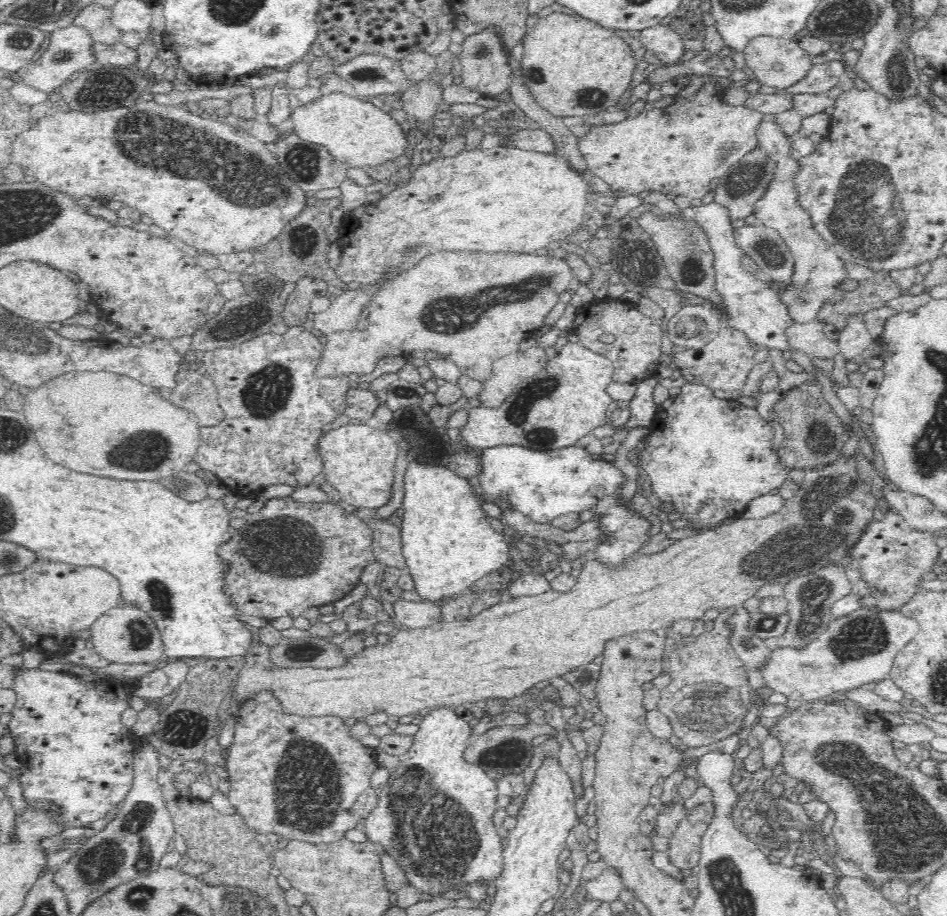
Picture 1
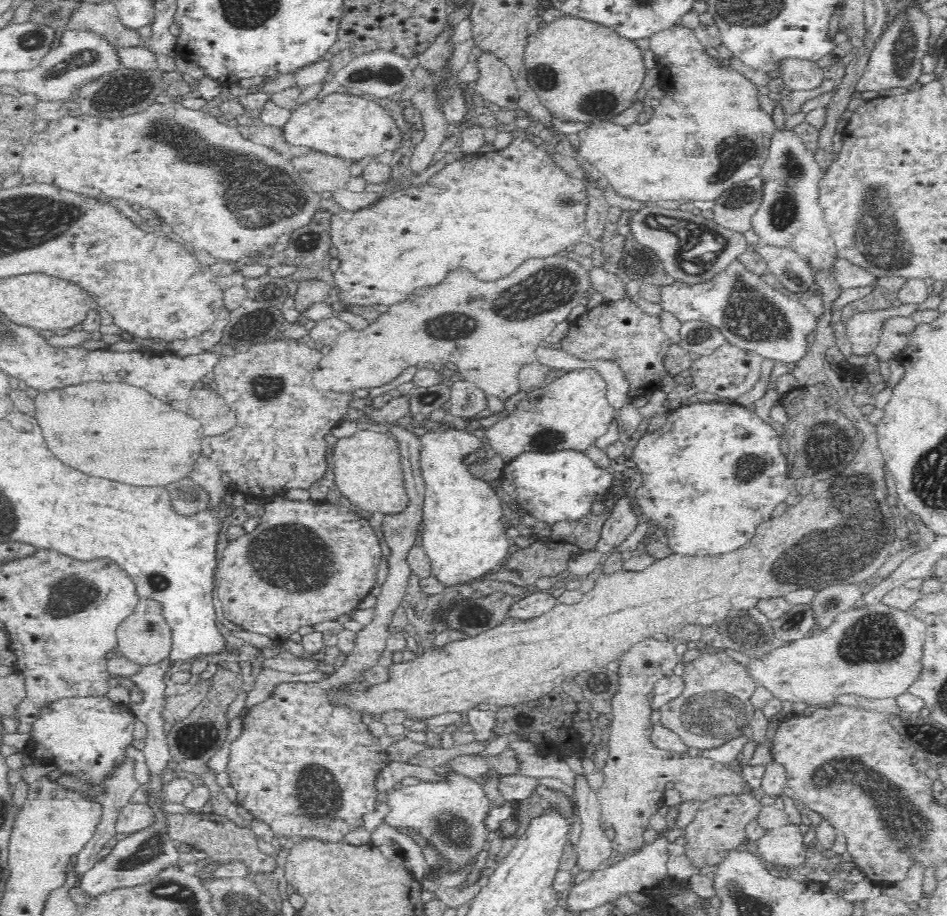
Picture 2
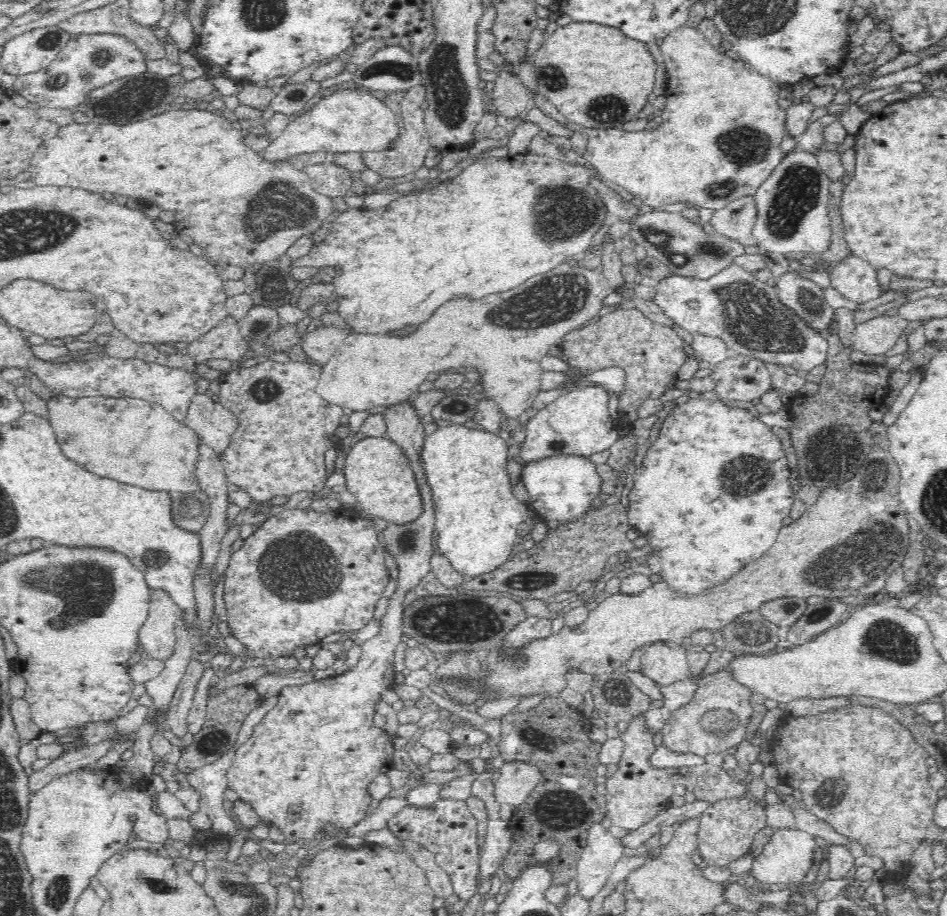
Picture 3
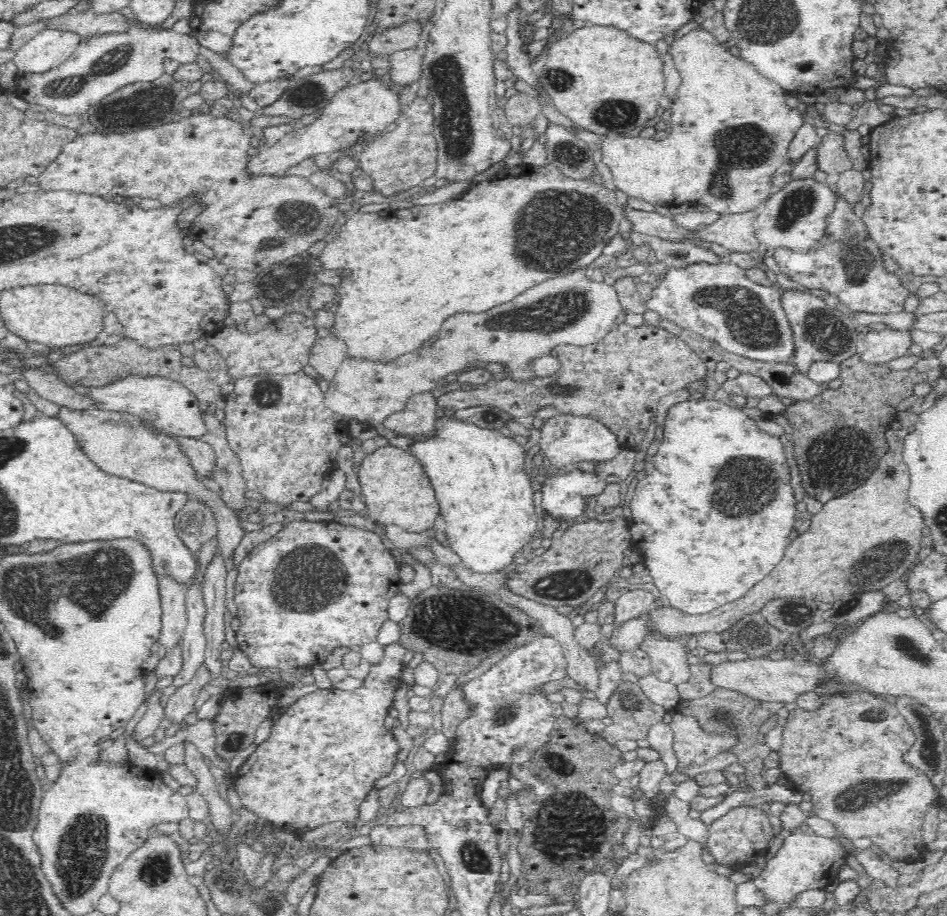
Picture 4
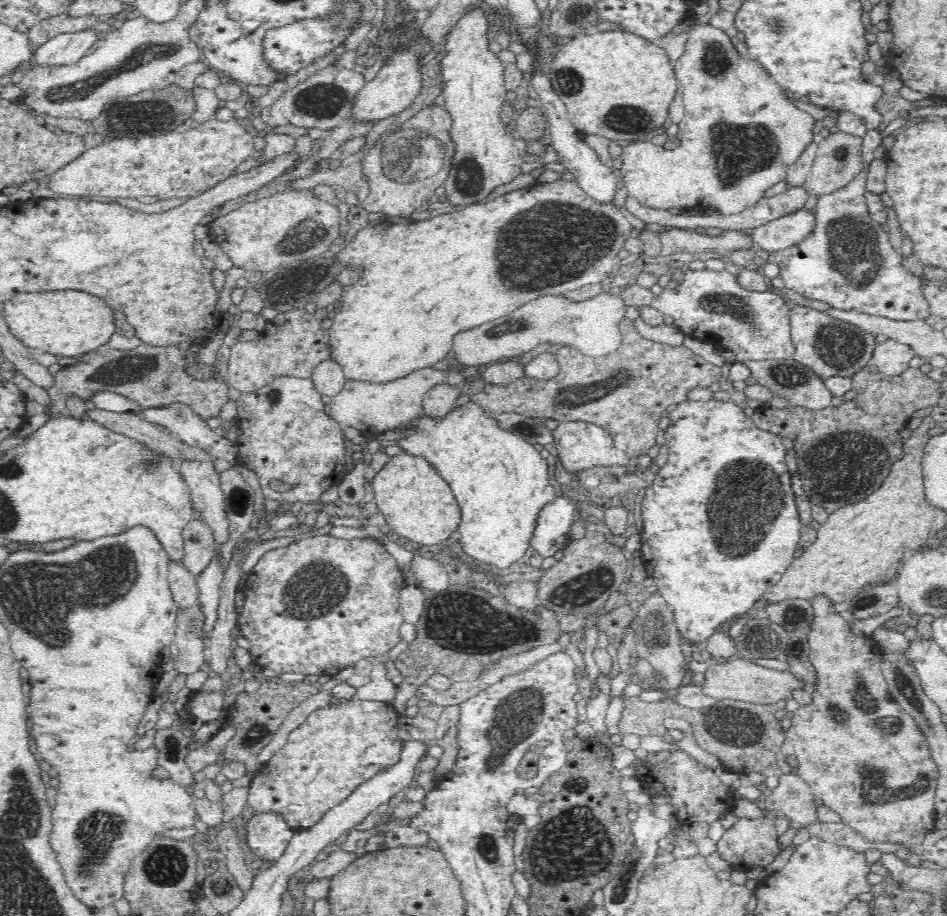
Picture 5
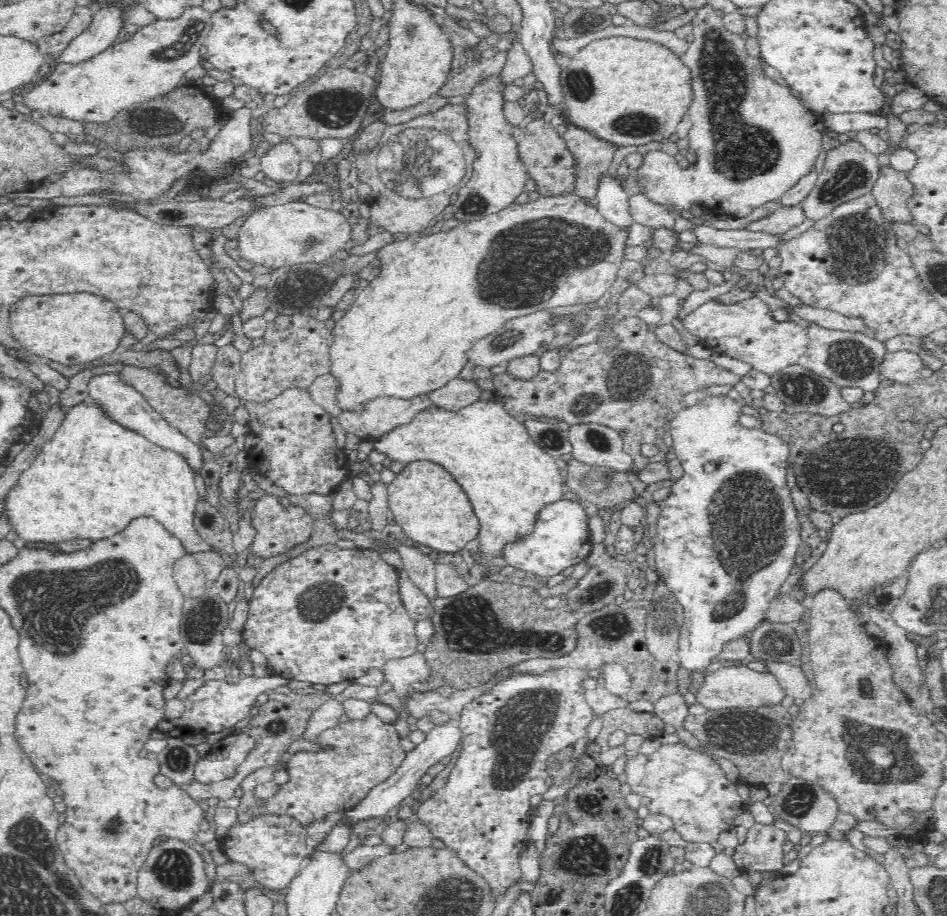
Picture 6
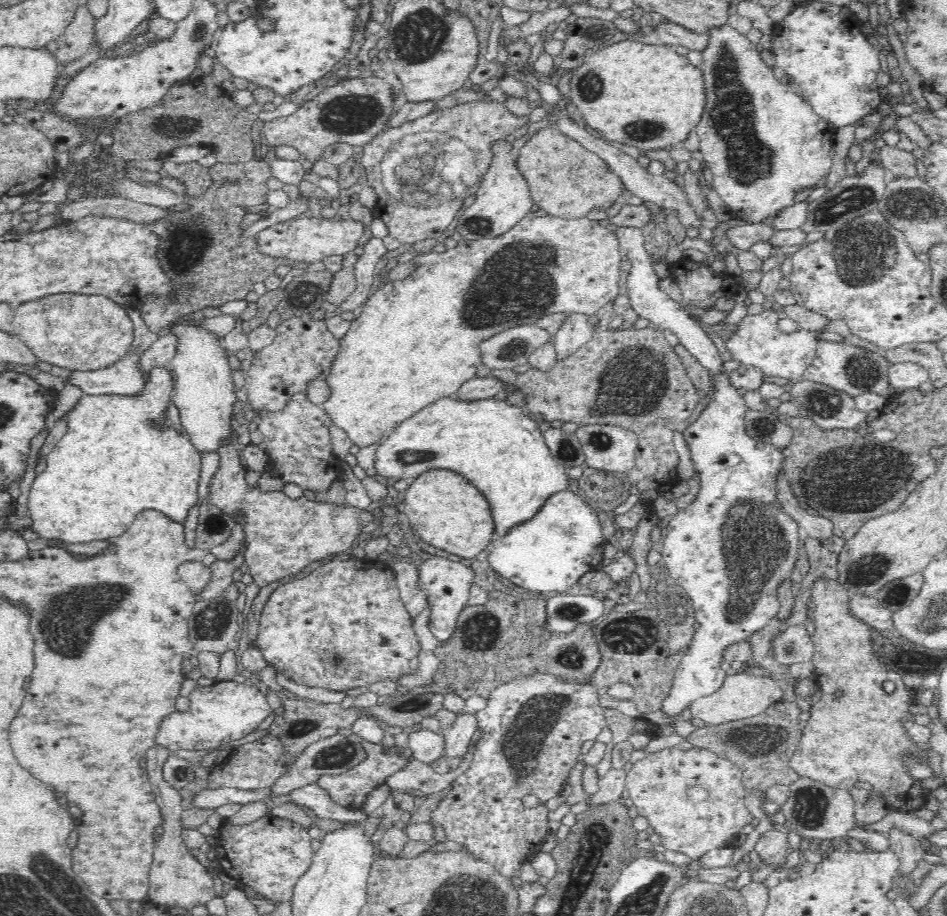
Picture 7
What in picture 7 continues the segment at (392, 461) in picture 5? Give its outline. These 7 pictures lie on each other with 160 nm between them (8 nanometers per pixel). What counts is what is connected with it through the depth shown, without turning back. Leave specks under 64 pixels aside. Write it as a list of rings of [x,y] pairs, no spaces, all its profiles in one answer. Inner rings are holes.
[[[426,469],[408,482],[402,499],[401,512],[408,519],[411,531],[429,546],[470,560],[485,551],[494,536],[488,503],[482,493],[457,472]]]

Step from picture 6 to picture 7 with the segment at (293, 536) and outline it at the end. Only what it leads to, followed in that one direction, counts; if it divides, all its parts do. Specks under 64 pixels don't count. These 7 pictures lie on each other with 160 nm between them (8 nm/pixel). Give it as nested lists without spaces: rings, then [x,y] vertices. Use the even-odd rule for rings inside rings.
[[[233,429],[228,444],[222,444],[217,450],[219,468],[210,485],[209,501],[234,517],[238,512],[243,514],[246,537],[242,555],[259,588],[302,571],[310,562],[324,560],[354,547],[353,542],[358,540],[362,525],[376,522],[374,515],[348,503],[339,506],[328,501],[316,502],[304,496],[294,499],[283,491],[261,492],[255,485],[248,486],[245,466],[248,470],[262,472],[268,460],[265,451],[253,443],[238,450],[234,447],[236,442],[236,431]]]

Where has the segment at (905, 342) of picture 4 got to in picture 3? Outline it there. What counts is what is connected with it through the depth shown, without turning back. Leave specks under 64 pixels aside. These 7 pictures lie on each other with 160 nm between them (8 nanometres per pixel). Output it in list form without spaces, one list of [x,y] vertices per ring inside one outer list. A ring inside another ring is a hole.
[[[899,314],[894,316],[875,316],[856,324],[853,331],[854,349],[864,354],[882,355],[892,349],[901,336],[909,321]]]

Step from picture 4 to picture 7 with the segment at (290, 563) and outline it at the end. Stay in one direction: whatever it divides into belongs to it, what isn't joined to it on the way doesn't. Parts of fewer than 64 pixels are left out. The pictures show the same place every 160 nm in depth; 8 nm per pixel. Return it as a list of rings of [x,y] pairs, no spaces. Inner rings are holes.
[[[332,558],[328,562],[318,564],[312,572],[308,572],[306,576],[296,576],[280,586],[276,586],[272,590],[272,594],[268,596],[262,614],[258,618],[258,632],[256,632],[256,644],[258,650],[262,652],[267,663],[274,667],[277,671],[281,671],[287,678],[294,680],[298,684],[307,687],[328,688],[332,691],[347,692],[350,689],[358,688],[358,686],[368,686],[380,681],[390,680],[396,682],[402,674],[406,672],[414,672],[418,664],[418,653],[420,652],[420,643],[416,632],[412,627],[414,619],[409,615],[404,608],[404,604],[399,596],[399,588],[395,580],[394,572],[381,560],[376,562],[369,562],[364,559],[356,560],[356,558],[348,558],[348,560],[341,560],[341,558]]]

